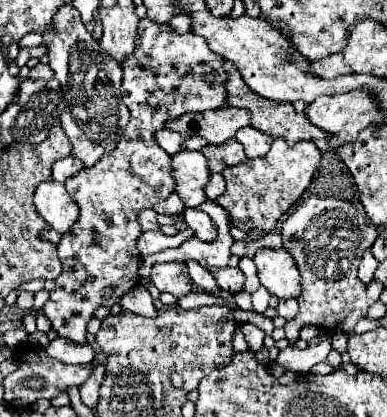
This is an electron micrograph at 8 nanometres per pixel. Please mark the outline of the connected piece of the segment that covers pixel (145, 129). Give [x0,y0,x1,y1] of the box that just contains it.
[44,19,228,343]

